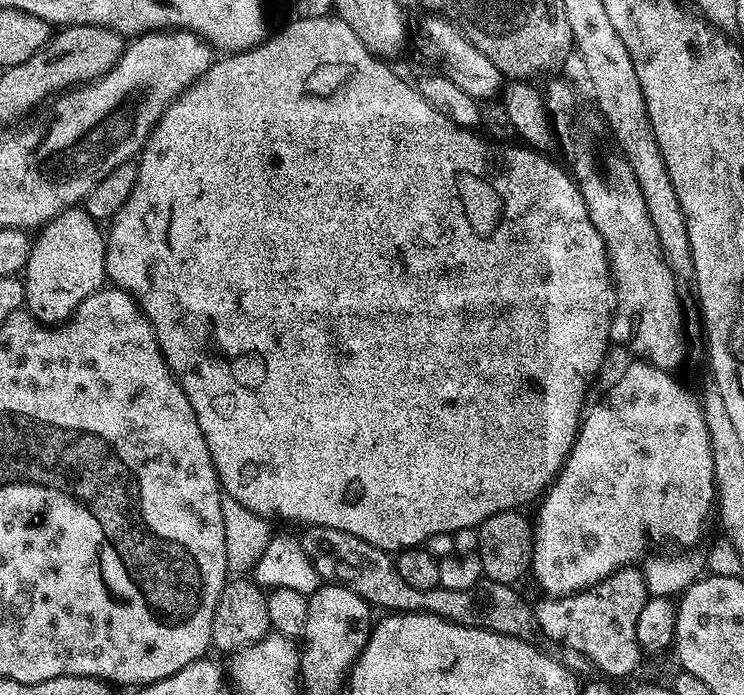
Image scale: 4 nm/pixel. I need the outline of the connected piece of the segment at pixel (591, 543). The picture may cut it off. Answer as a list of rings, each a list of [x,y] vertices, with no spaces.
[[[637,359],[620,376],[620,381],[597,402],[585,411],[580,429],[576,435],[574,446],[568,455],[568,461],[561,468],[559,476],[552,481],[547,492],[539,501],[540,513],[534,516],[532,530],[532,550],[530,576],[536,579],[538,587],[548,598],[570,596],[573,592],[581,592],[583,588],[592,588],[600,580],[605,580],[611,572],[627,568],[637,563],[636,559],[648,548],[648,535],[660,532],[664,540],[673,540],[676,544],[696,544],[704,532],[704,523],[708,515],[713,515],[716,502],[716,483],[714,482],[714,458],[710,454],[710,434],[706,434],[706,418],[702,418],[700,401],[688,388],[683,388],[675,380],[673,373],[666,368],[660,368],[647,360]]]

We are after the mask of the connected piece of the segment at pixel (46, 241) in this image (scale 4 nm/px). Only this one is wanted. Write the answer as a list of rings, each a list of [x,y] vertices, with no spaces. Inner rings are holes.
[[[77,206],[74,208],[68,209],[66,212],[60,212],[59,215],[54,217],[52,220],[49,220],[47,224],[43,225],[39,229],[38,235],[40,237],[35,237],[35,240],[32,243],[31,254],[28,256],[28,262],[24,267],[22,273],[22,279],[24,281],[24,302],[26,305],[26,311],[29,316],[34,320],[40,321],[41,324],[45,326],[60,326],[65,322],[68,322],[72,319],[72,316],[75,315],[78,310],[78,306],[82,306],[82,302],[86,302],[86,298],[90,298],[90,294],[94,294],[98,289],[105,287],[106,284],[106,250],[108,249],[106,243],[105,233],[100,232],[101,225],[94,218],[90,218],[90,214],[84,211],[83,207]]]

